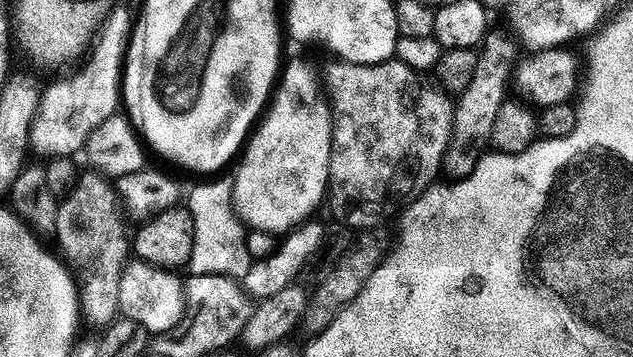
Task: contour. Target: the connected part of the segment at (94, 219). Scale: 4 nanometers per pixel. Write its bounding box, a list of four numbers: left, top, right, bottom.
[53,171,129,331]

